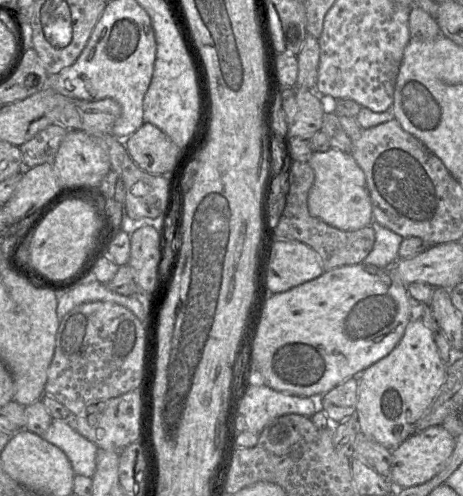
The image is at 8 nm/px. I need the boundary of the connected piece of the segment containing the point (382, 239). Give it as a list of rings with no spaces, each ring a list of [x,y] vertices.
[[[372,221],[371,227],[375,232],[375,242],[363,263],[380,268],[391,268],[399,259],[398,251],[403,237],[376,221]]]

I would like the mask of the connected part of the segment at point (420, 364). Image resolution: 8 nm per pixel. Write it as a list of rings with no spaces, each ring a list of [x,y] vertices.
[[[412,319],[397,346],[386,357],[380,359],[360,374],[358,380],[358,402],[356,417],[360,430],[370,439],[390,450],[396,449],[415,433],[416,422],[434,402],[446,380],[446,364],[442,361],[433,332],[421,319]]]

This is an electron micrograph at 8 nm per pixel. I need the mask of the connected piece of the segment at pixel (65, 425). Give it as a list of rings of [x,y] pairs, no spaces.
[[[53,419],[47,431],[40,437],[65,453],[75,475],[93,477],[99,448],[80,435],[67,421]]]

